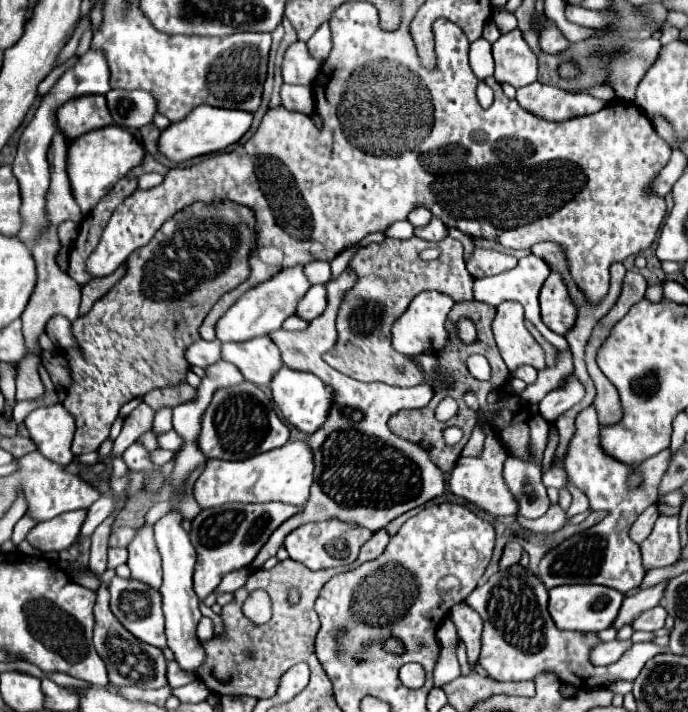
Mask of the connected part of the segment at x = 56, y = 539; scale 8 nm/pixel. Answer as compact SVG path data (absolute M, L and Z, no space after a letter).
M81 509L71 511L71 513L61 513L59 517L51 521L37 523L27 533L27 541L41 553L51 553L51 551L59 553L73 545L83 519L85 519L85 511Z

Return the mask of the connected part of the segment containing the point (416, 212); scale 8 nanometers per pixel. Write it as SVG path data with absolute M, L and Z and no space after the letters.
M417 207L417 209L413 209L411 213L409 213L409 217L407 217L407 221L413 225L413 227L425 227L429 221L431 221L431 211L427 211L425 207Z

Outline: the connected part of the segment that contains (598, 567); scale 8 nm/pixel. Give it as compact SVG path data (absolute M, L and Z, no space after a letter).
M589 405L575 419L575 433L565 453L565 471L569 479L587 495L591 509L593 506L594 510L601 508L601 511L607 511L607 515L603 521L599 521L599 525L593 525L585 533L577 533L565 539L555 549L547 551L539 561L539 575L547 589L569 583L597 583L597 585L613 587L625 595L627 591L635 589L645 575L645 569L641 565L639 545L633 543L627 533L633 521L639 517L639 513L643 513L649 505L657 503L659 481L663 479L663 473L667 473L669 469L671 451L663 449L655 457L641 463L639 471L643 483L635 491L631 491L627 489L627 473L631 473L633 469L605 455L599 445L597 433L599 433L599 421L595 413L595 405Z

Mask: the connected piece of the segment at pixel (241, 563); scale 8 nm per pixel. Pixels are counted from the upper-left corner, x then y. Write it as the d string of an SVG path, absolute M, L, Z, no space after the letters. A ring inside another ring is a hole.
M259 503L259 505L223 505L215 509L205 509L197 515L191 527L191 543L197 551L197 565L193 573L193 587L199 599L205 599L221 581L221 577L233 569L247 567L269 539L269 535L301 507L285 503ZM251 527L251 541L249 541Z

